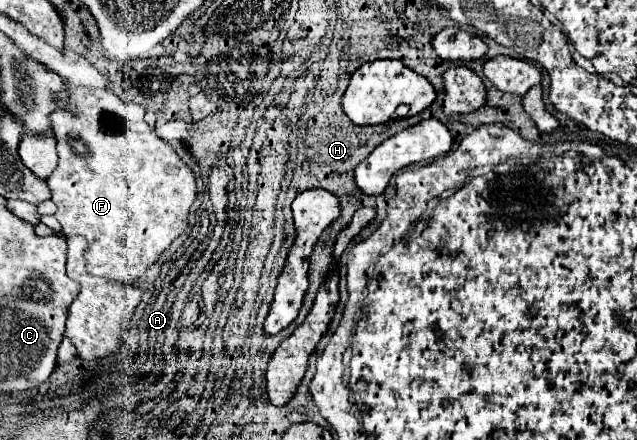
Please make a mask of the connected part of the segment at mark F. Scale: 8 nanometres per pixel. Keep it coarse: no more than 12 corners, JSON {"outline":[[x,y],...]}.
{"outline":[[52,114],[46,180],[88,272],[130,284],[196,178],[132,114]]}

